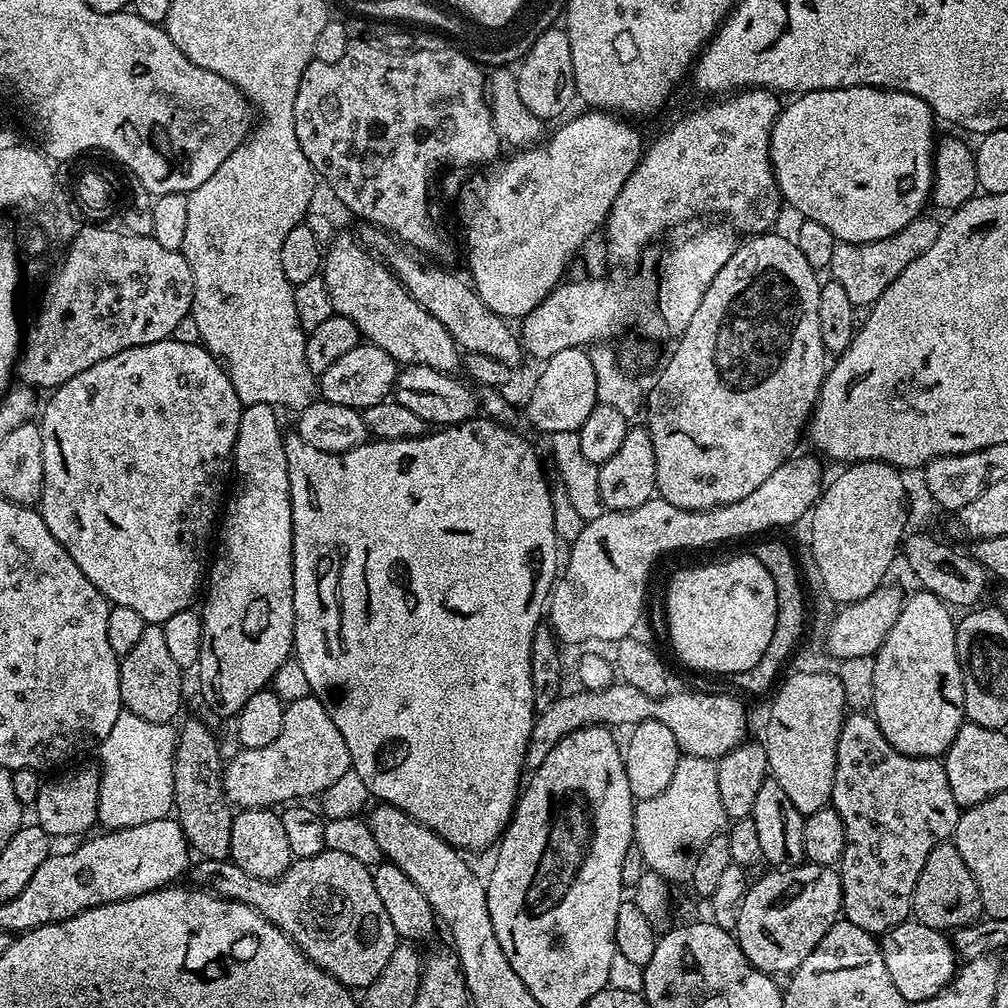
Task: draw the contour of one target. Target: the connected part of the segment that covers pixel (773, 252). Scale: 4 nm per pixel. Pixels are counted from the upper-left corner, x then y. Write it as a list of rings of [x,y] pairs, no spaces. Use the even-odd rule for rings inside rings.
[[[769,230],[763,234],[752,234],[748,240],[737,247],[736,253],[729,258],[726,266],[718,270],[714,282],[702,294],[702,302],[698,302],[698,310],[694,310],[694,318],[679,333],[676,349],[672,352],[672,357],[664,364],[664,369],[660,372],[660,377],[656,380],[656,385],[646,392],[646,416],[648,421],[646,427],[650,434],[650,442],[654,444],[654,466],[656,467],[656,490],[659,499],[670,502],[682,510],[694,510],[701,512],[707,508],[717,508],[730,502],[738,502],[738,498],[746,498],[778,466],[782,466],[785,460],[789,459],[797,451],[796,443],[800,440],[800,431],[805,431],[812,415],[812,409],[816,406],[816,399],[820,393],[820,387],[826,375],[826,353],[822,334],[818,334],[818,294],[822,283],[817,269],[806,262],[806,257],[802,255],[802,250],[798,250],[795,239],[784,236],[775,236],[775,231]]]

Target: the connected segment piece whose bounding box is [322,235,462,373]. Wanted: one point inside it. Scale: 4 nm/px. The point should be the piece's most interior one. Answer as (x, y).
(362, 288)

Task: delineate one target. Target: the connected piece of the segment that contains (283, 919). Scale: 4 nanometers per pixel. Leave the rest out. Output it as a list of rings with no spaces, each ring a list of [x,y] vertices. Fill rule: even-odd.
[[[331,846],[310,858],[293,859],[286,874],[277,880],[254,878],[254,874],[246,874],[246,870],[230,858],[200,858],[190,868],[191,883],[195,887],[258,910],[258,914],[278,926],[310,962],[326,970],[326,974],[349,990],[363,990],[372,984],[374,972],[368,969],[372,952],[383,953],[384,944],[392,946],[398,940],[394,922],[390,922],[382,898],[378,898],[378,890],[374,890],[372,874],[369,865]]]

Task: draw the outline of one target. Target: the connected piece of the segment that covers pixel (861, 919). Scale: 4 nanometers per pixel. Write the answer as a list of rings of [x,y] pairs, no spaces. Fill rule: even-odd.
[[[856,710],[845,719],[842,734],[838,738],[838,758],[834,770],[834,786],[832,787],[830,804],[842,818],[844,837],[846,838],[846,846],[842,850],[842,858],[838,865],[840,885],[842,886],[843,919],[854,922],[854,926],[862,926],[862,930],[873,934],[889,932],[894,926],[898,926],[902,921],[912,916],[914,886],[918,882],[918,874],[922,874],[922,866],[926,866],[926,858],[930,854],[930,850],[934,850],[934,846],[945,843],[955,833],[956,824],[960,821],[962,806],[954,798],[954,790],[950,790],[950,778],[946,778],[946,770],[939,759],[931,756],[907,756],[894,750],[894,746],[890,746],[890,742],[886,742],[886,738],[877,726],[875,719],[863,711]]]

